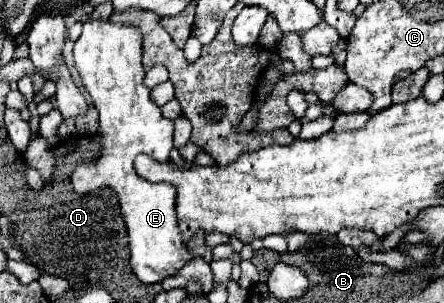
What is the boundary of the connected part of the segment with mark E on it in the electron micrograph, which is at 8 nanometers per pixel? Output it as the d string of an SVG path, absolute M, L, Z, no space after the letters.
M100 20L84 22L82 34L74 42L74 64L98 110L102 150L96 160L76 164L70 182L78 194L94 192L104 186L112 188L126 222L134 274L144 284L162 282L164 278L178 274L194 254L184 244L176 222L176 188L172 184L150 184L134 170L134 158L139 153L148 154L158 162L168 162L174 130L172 120L162 116L160 108L150 98L150 88L144 84L140 30Z

